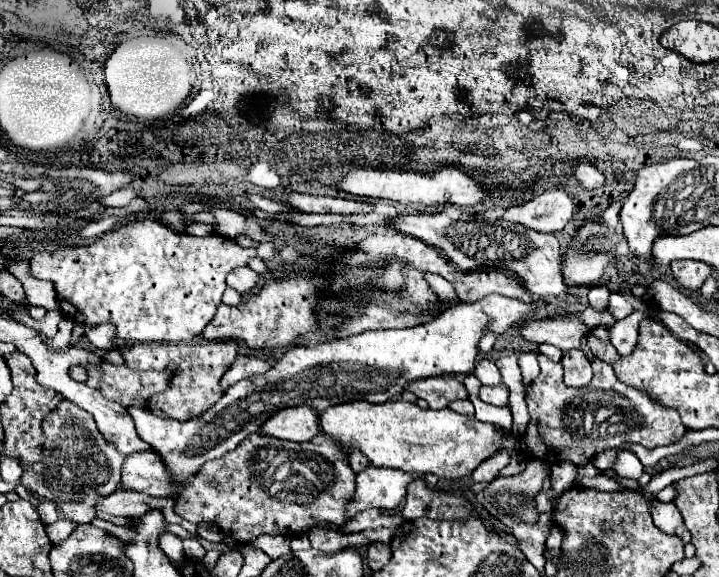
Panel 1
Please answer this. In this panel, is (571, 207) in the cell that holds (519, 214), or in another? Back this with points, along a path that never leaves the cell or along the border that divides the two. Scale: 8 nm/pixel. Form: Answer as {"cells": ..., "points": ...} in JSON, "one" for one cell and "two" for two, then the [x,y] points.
{"cells":"one","points":[[536,224]]}

